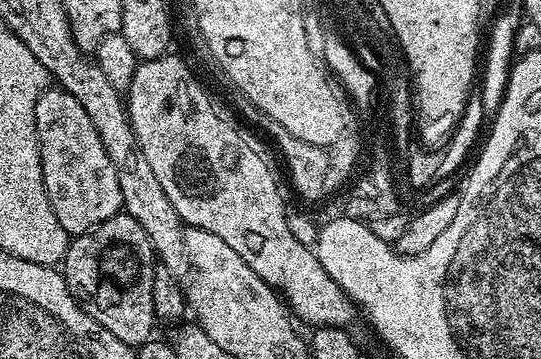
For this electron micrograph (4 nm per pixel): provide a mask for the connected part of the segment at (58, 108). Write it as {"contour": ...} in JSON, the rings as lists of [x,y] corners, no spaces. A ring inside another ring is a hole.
{"contour":[[[49,88],[42,92],[38,104],[34,108],[36,135],[40,141],[42,160],[42,180],[46,188],[46,196],[50,200],[50,208],[54,208],[54,216],[58,216],[58,224],[69,234],[75,236],[85,234],[98,224],[110,220],[115,214],[123,211],[122,188],[118,188],[118,172],[114,172],[114,163],[110,160],[110,152],[106,152],[106,144],[102,144],[102,136],[98,128],[94,128],[94,120],[86,116],[86,108],[70,92],[59,88]]]}

